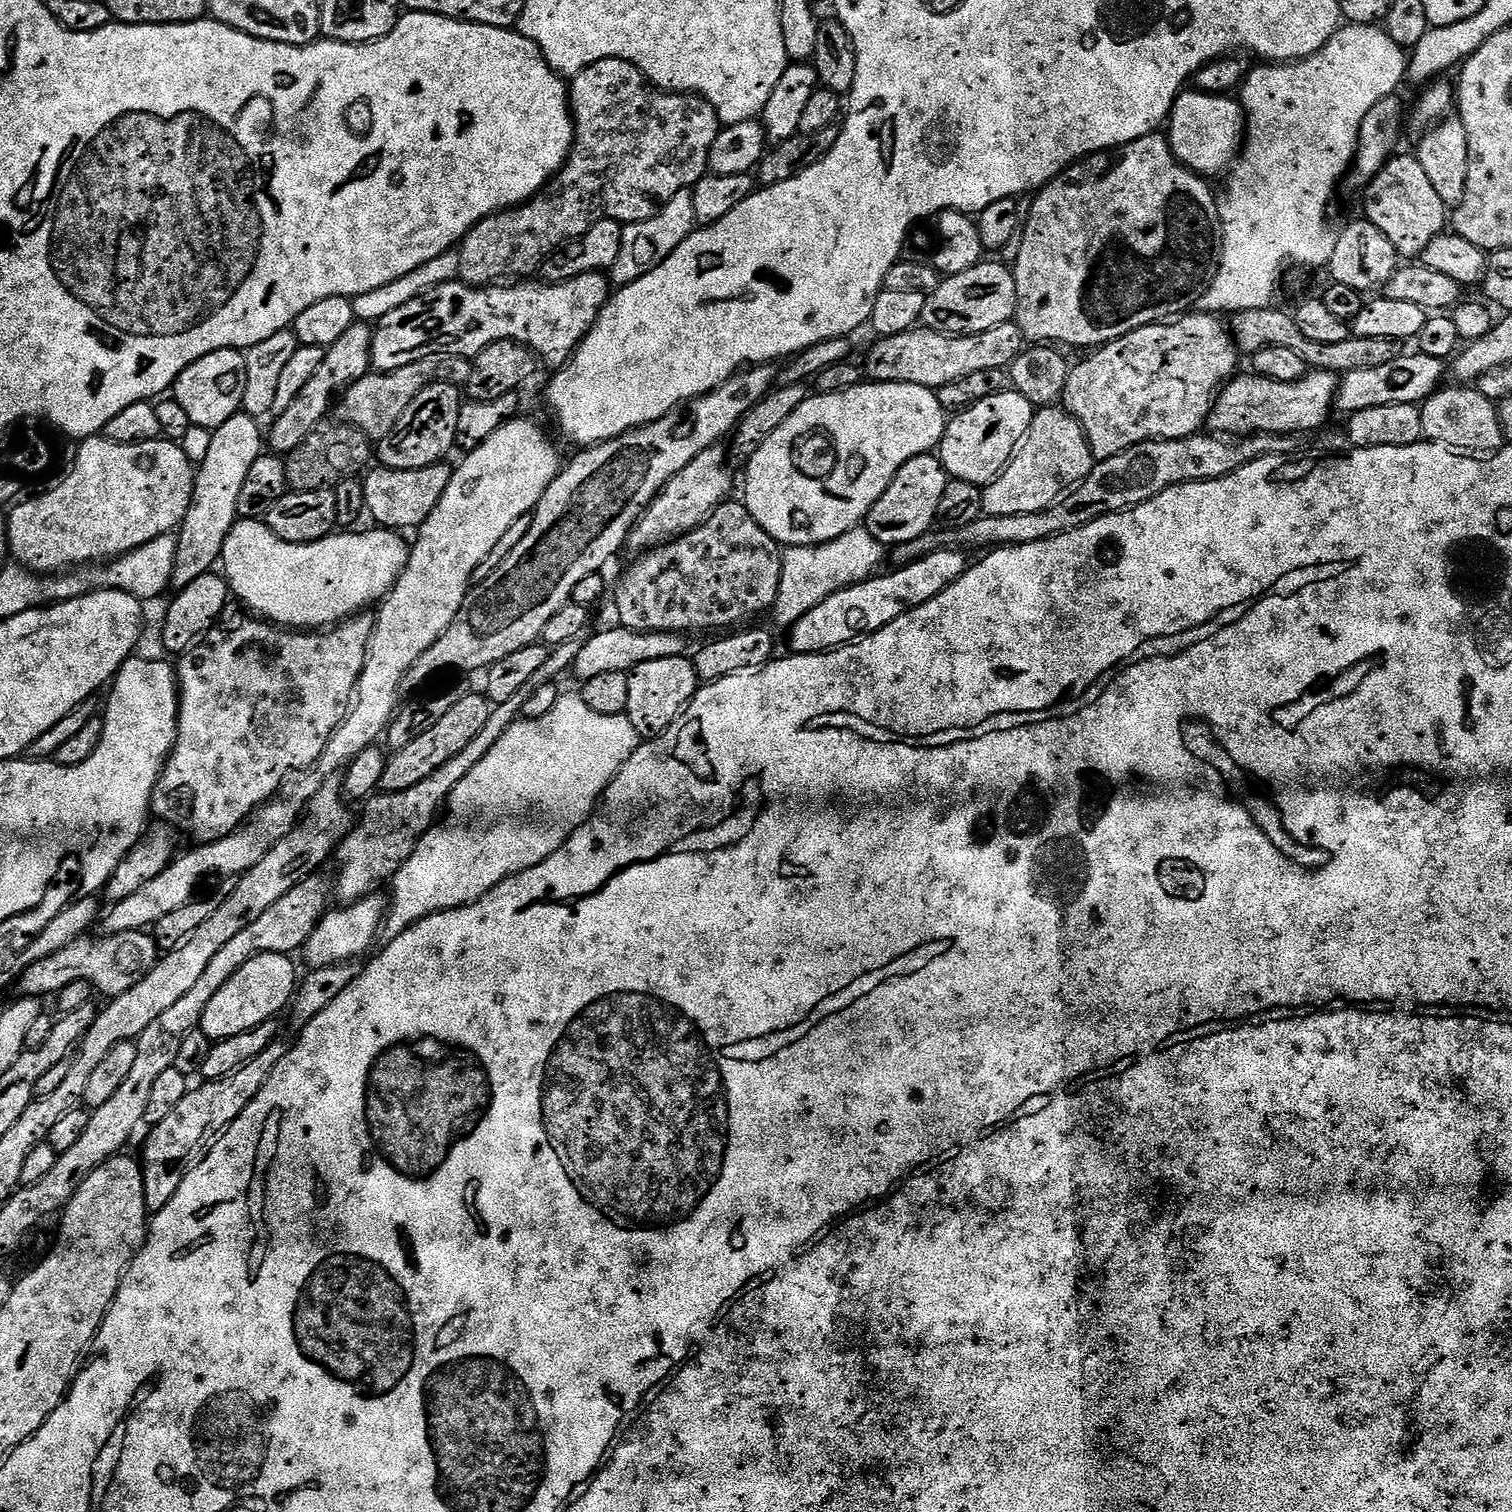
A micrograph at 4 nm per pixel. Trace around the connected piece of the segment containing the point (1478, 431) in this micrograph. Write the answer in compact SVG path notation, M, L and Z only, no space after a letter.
M1447 386L1441 387L1432 393L1427 400L1419 405L1422 414L1422 430L1424 440L1434 444L1445 444L1453 450L1476 450L1481 448L1481 453L1491 454L1504 447L1506 441L1504 431L1500 425L1500 414L1497 405L1490 398L1486 398L1474 386Z

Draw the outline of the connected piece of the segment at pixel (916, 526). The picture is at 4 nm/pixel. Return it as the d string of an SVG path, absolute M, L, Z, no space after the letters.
M929 454L926 456L915 456L910 458L894 474L890 486L874 502L874 506L868 511L866 517L866 527L870 535L885 546L895 546L914 542L922 534L933 531L937 523L938 501L942 498L942 493L946 491L950 477L939 455Z

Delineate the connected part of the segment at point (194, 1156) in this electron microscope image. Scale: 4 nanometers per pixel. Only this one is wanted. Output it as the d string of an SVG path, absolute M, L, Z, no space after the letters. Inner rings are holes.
M283 1039L273 1040L262 1054L250 1058L234 1074L217 1080L204 1080L200 1085L189 1087L186 1098L178 1102L178 1106L162 1122L151 1125L148 1141L144 1144L144 1156L142 1155L142 1167L144 1170L144 1197L149 1213L155 1214L174 1198L174 1190L182 1186L182 1178L194 1165L200 1161L201 1156L208 1151L210 1145L221 1132L258 1098L258 1090L266 1086L270 1074L274 1074L274 1066L282 1062L282 1058L288 1053L289 1045L283 1044Z

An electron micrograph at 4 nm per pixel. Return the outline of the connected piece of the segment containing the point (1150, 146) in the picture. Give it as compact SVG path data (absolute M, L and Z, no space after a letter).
M1157 130L1146 134L1142 138L1138 138L1134 142L1129 144L1123 144L1117 148L1107 148L1105 152L1094 152L1091 156L1084 157L1083 160L1078 160L1076 163L1069 166L1065 172L1061 172L1056 179L1051 180L1043 188L1039 189L1035 193L1036 201L1032 204L1032 209L1027 209L1026 219L1022 224L1022 235L1019 237L1018 245L1020 249L1016 252L1016 264L1014 263L1014 271L1016 274L1016 285L1018 286L1018 306L1016 307L1016 319L1014 323L1020 328L1021 337L1028 342L1055 342L1057 345L1073 344L1076 348L1088 348L1084 350L1095 350L1105 344L1111 342L1111 340L1117 340L1122 338L1126 334L1130 334L1134 330L1138 330L1142 326L1147 324L1158 324L1167 321L1169 318L1179 317L1181 314L1187 313L1189 309L1193 307L1199 301L1199 298L1203 292L1205 292L1210 286L1210 282L1215 278L1216 271L1220 269L1220 246L1222 243L1222 225L1220 222L1220 209L1218 207L1218 200L1212 197L1212 188L1208 184L1209 181L1205 179L1201 173L1194 172L1188 168L1175 156L1172 152L1172 147L1168 141L1167 135L1163 131Z

